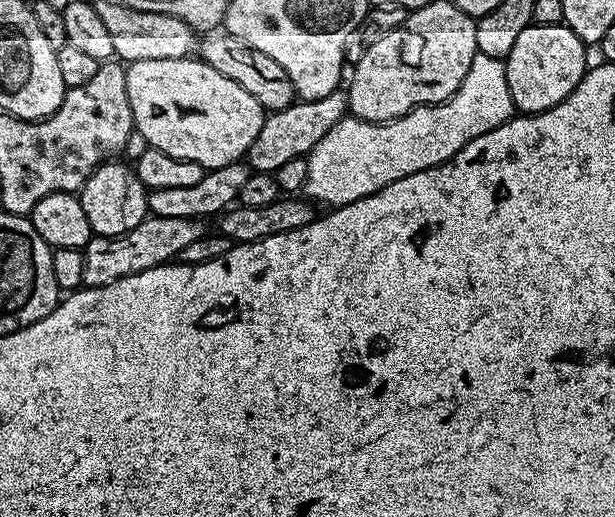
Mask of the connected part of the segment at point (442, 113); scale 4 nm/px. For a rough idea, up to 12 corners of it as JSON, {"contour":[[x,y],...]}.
{"contour":[[477,52],[443,104],[340,120],[307,199],[339,206],[445,164],[511,120],[504,61]]}

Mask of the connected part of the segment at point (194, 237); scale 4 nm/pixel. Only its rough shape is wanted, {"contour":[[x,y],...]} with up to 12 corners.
{"contour":[[151,214],[121,236],[93,235],[83,287],[175,261],[205,221]]}

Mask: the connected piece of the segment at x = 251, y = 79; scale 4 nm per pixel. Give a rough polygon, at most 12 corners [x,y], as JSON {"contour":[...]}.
{"contour":[[213,31],[198,56],[268,112],[297,99],[270,54]]}

